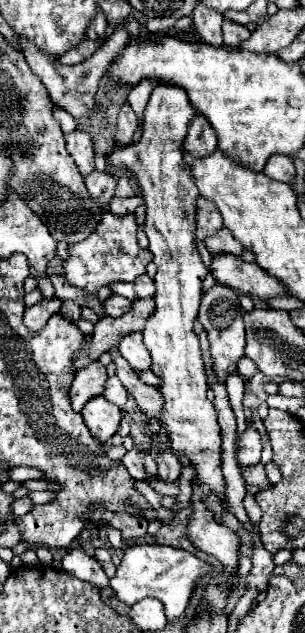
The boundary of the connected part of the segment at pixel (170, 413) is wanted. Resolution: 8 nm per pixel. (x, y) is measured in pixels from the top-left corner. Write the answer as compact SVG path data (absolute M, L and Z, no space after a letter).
M158 84L148 100L144 110L144 134L138 144L118 148L108 154L110 162L120 168L128 168L136 174L138 184L144 192L146 204L146 224L150 246L154 254L154 264L158 266L154 284L156 284L156 308L148 316L144 326L144 344L152 356L152 370L158 374L164 384L160 388L164 396L164 428L170 434L172 450L176 454L184 452L190 458L190 464L196 466L200 484L192 494L192 518L188 522L188 540L206 554L218 558L224 566L224 578L236 572L238 568L238 536L234 530L228 530L214 522L212 512L202 504L204 496L214 490L224 498L224 476L220 470L220 426L214 404L206 398L206 376L204 364L200 358L198 334L194 332L194 320L198 316L202 292L202 280L208 274L206 266L200 260L200 254L194 246L194 214L198 188L194 186L192 172L182 158L182 142L190 120L196 116L196 108L190 104L190 98L184 88L174 84Z

